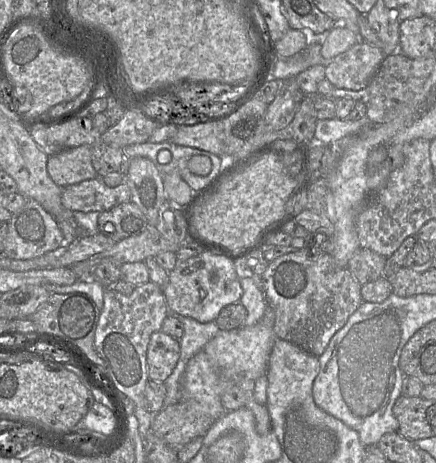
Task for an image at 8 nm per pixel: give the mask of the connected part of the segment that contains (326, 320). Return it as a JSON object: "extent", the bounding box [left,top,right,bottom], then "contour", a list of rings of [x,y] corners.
{"extent":[261,248,362,356],"contour":[[[305,248],[282,255],[269,262],[261,275],[263,292],[275,313],[274,333],[304,351],[320,356],[333,335],[362,304],[361,286],[350,270],[335,265],[326,252],[313,252]]]}

